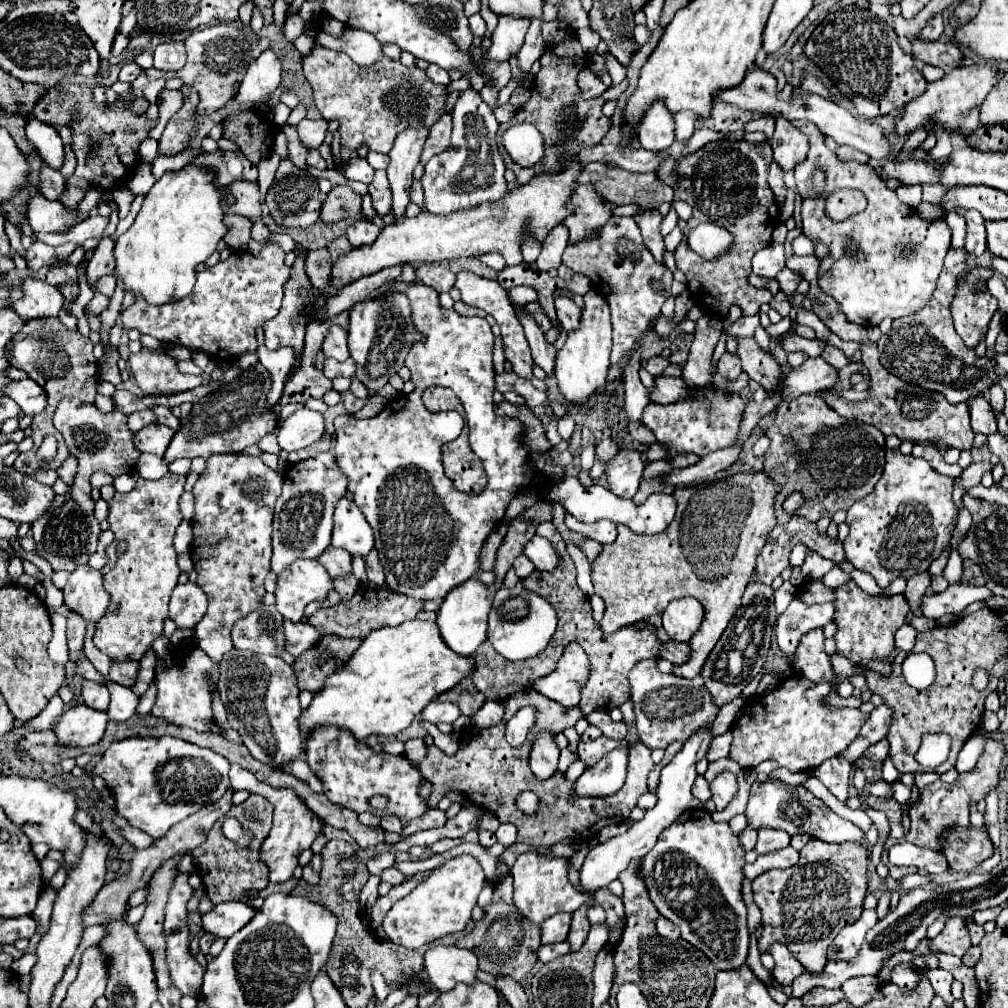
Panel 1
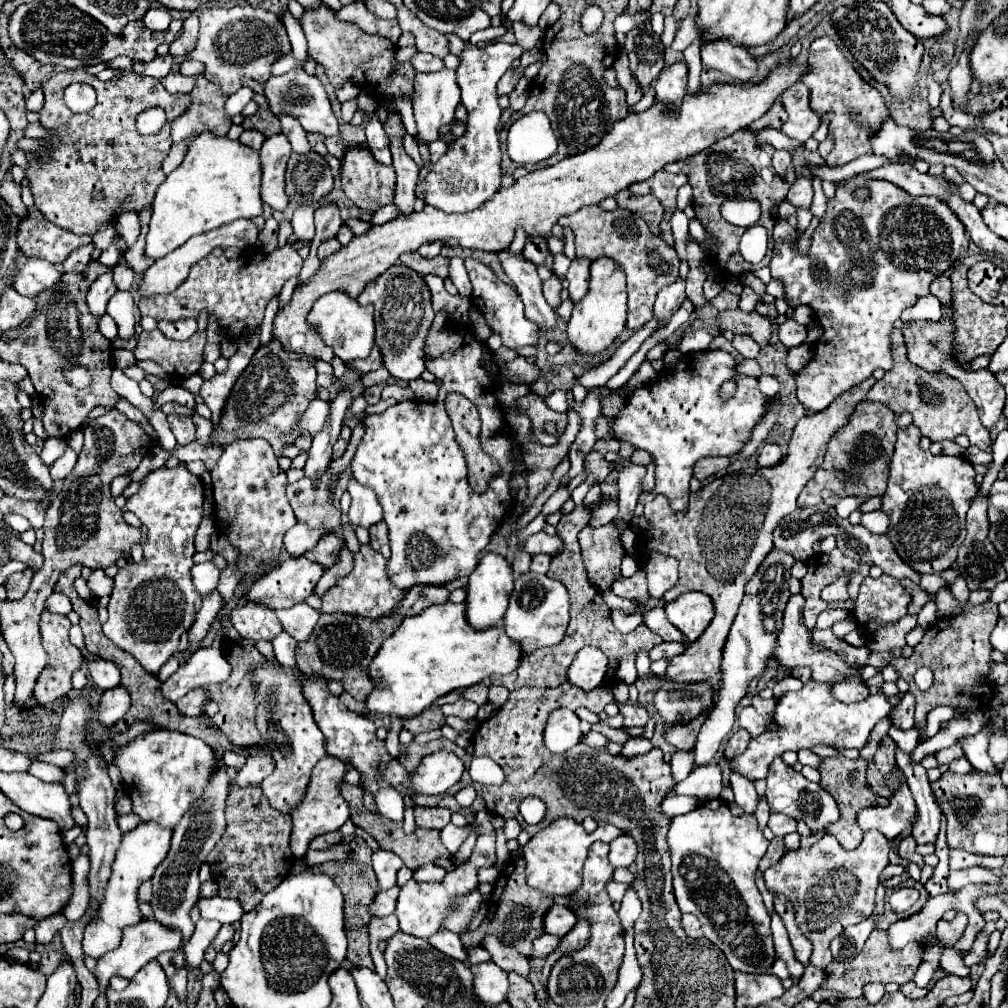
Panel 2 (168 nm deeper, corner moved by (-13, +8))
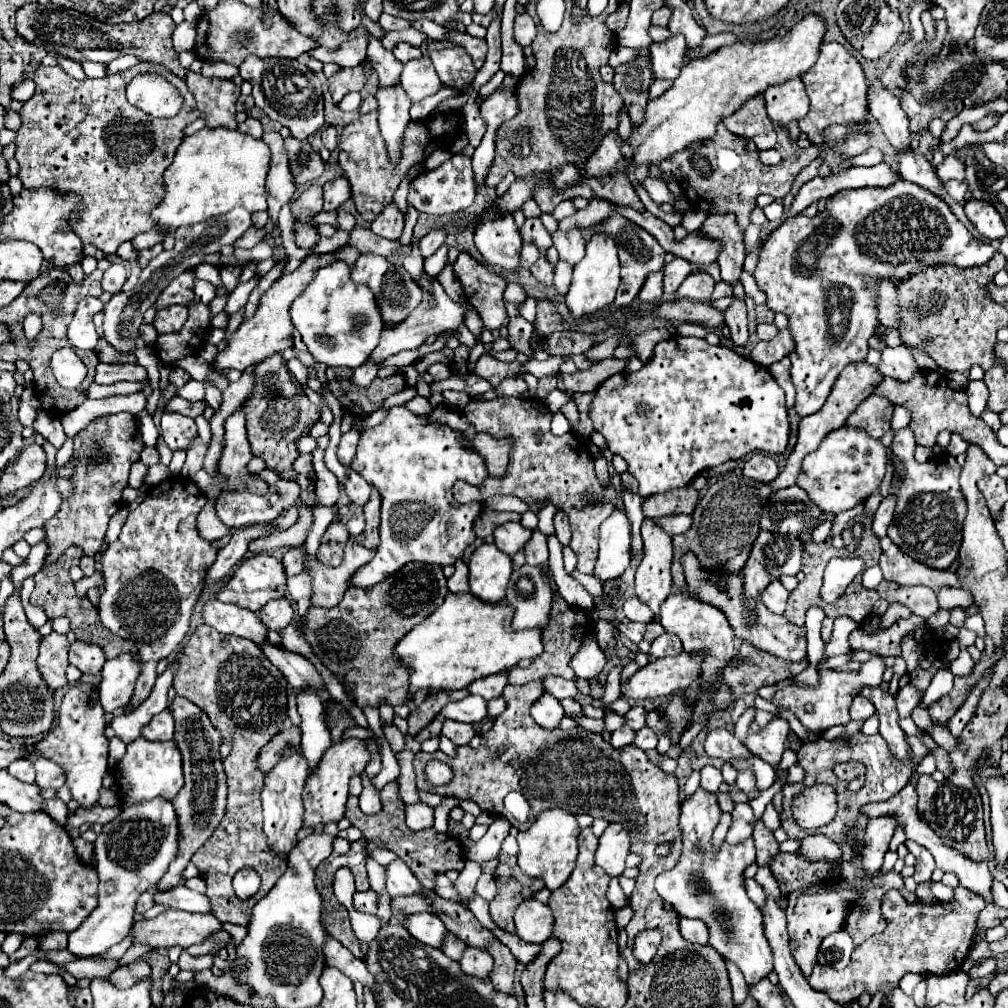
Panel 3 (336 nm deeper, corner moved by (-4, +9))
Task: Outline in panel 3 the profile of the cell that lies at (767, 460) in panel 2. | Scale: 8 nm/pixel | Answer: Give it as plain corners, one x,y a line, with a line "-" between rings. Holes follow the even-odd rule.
757,452
743,466
743,476
753,482
761,482
761,484
769,484
771,480
777,478
777,474
779,474
777,462
769,454

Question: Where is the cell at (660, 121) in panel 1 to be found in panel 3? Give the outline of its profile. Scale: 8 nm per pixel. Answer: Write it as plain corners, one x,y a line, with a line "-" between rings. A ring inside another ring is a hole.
681,34
667,38
665,42
653,42
649,46
651,52
651,64
653,74
659,80
675,80
681,72
685,54
687,54
687,42

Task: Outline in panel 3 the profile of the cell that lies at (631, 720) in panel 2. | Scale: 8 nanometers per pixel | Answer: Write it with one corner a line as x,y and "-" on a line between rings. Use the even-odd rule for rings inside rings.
637,704
637,706
633,706
633,708
627,712
625,722
627,722
627,726
631,726
633,730
641,730
641,728
645,726
645,716
647,716
647,708
641,706
641,704

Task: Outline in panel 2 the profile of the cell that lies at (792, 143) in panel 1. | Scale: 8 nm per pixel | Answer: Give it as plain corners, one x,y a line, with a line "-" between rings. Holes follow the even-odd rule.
794,83
782,93
782,103
788,113
788,121
782,125
782,133
804,143
820,127
820,117
810,109
808,103
808,87
804,87
804,83

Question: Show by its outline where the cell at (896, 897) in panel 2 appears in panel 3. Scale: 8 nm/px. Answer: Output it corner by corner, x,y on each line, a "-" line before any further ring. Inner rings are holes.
929,882
919,884
915,896
915,904
907,904
899,892
887,892
887,898
883,898
883,916
887,920
887,928
857,946
845,970
833,972
827,966
815,964
813,974
809,976
811,988
825,992
835,1002
847,1006
863,992
891,992
909,972
923,976
943,976
959,970
973,944
975,926
979,920
979,912
985,908
985,902
977,898
977,894
971,894
971,890
957,886
951,898
951,904
955,904
955,908
951,908
951,904
943,904
933,896

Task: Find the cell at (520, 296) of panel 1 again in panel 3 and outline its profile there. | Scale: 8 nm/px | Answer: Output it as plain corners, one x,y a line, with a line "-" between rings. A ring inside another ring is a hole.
523,242
523,248
521,248
521,266
523,268
533,266
539,260
539,254
541,252
531,242

